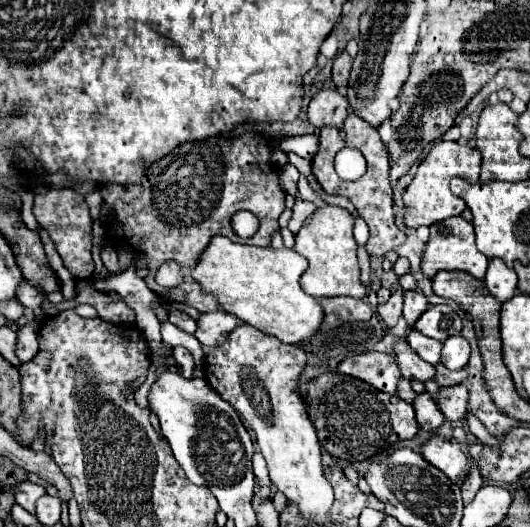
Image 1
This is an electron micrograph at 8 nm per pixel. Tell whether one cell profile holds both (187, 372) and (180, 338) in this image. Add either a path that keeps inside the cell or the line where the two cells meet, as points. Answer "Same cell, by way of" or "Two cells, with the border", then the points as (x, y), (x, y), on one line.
Two cells, with the border (170, 350), (172, 348), (175, 348), (176, 346), (183, 346), (186, 350), (189, 350), (190, 354), (192, 354), (192, 356), (194, 357), (196, 370)

